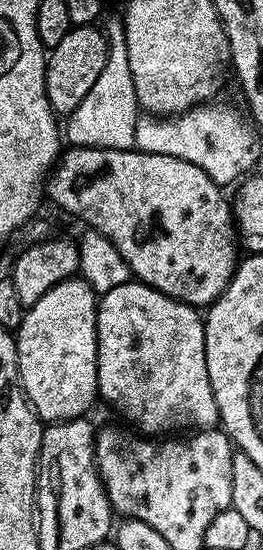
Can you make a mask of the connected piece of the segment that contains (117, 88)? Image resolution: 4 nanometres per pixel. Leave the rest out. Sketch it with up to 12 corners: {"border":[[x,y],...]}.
{"border":[[127,62],[66,118],[69,145],[136,148],[142,109]]}

